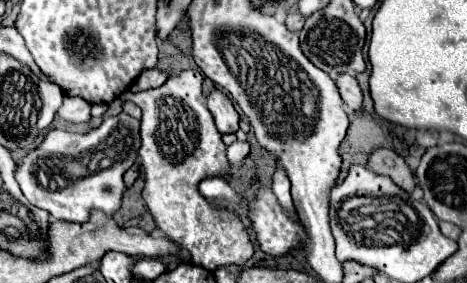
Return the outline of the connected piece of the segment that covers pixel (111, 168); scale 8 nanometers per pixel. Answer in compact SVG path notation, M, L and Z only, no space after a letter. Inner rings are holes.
M118 114L86 134L50 130L44 142L22 158L16 170L20 190L30 204L68 222L88 222L92 210L114 216L122 204L122 174L134 164L140 148L140 120Z

